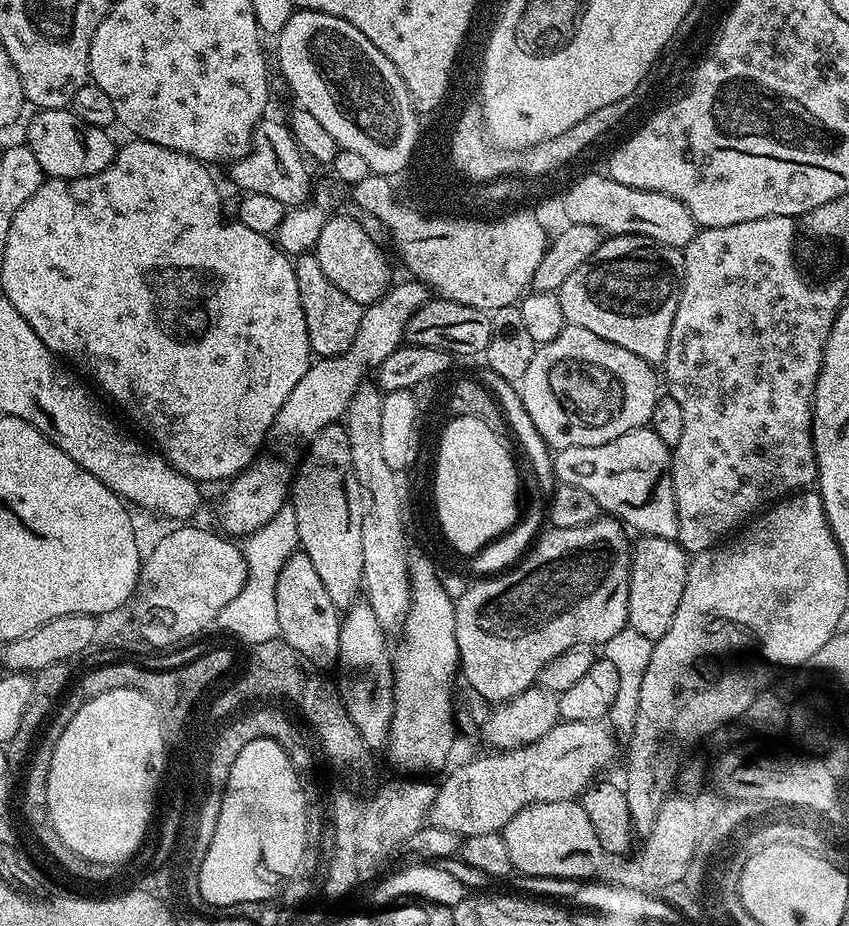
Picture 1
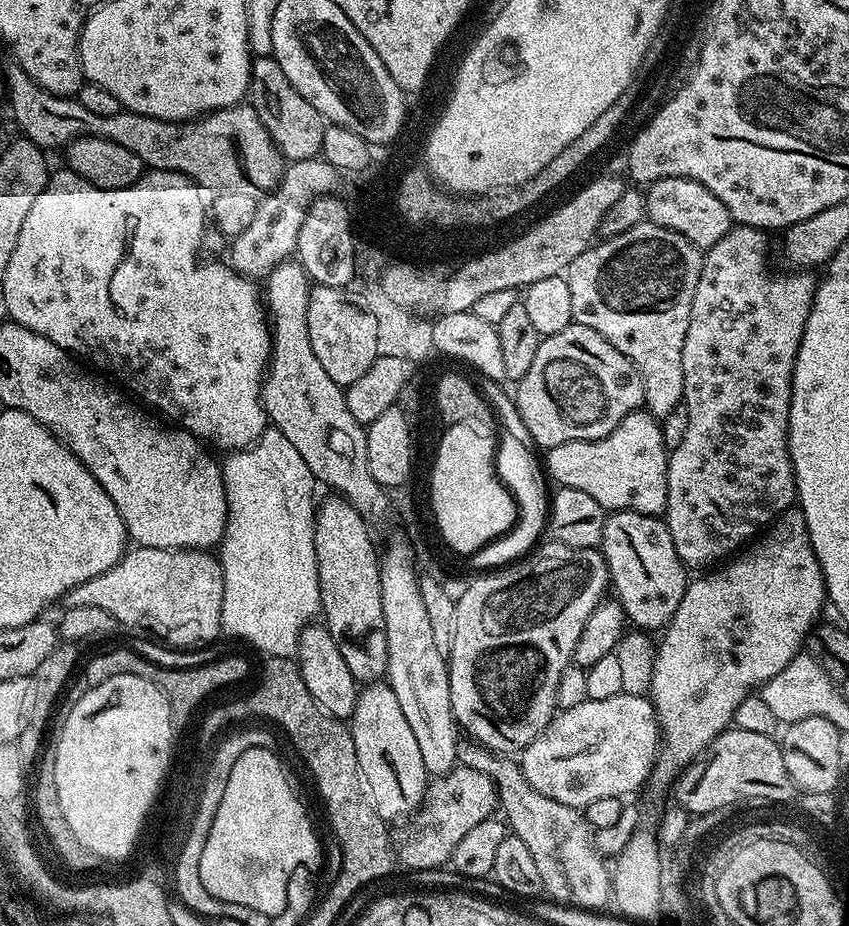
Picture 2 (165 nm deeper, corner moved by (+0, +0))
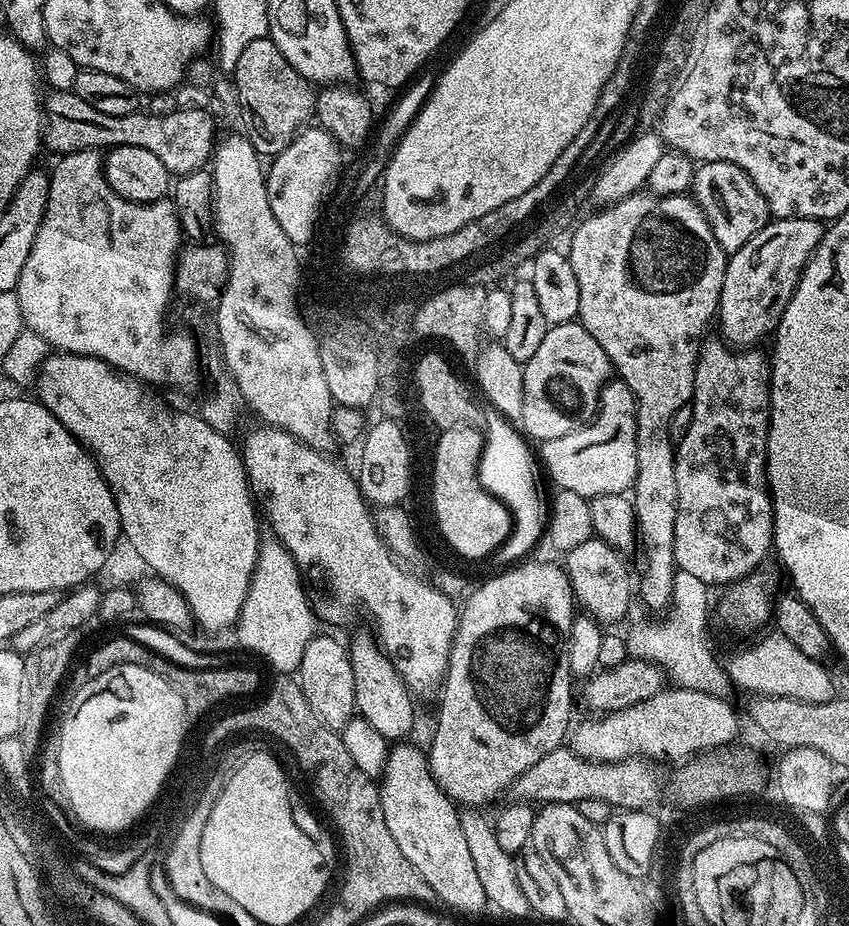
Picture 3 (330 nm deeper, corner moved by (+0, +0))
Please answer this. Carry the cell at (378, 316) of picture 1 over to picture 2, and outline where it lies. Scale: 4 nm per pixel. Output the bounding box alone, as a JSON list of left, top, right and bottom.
[442,176,626,312]

